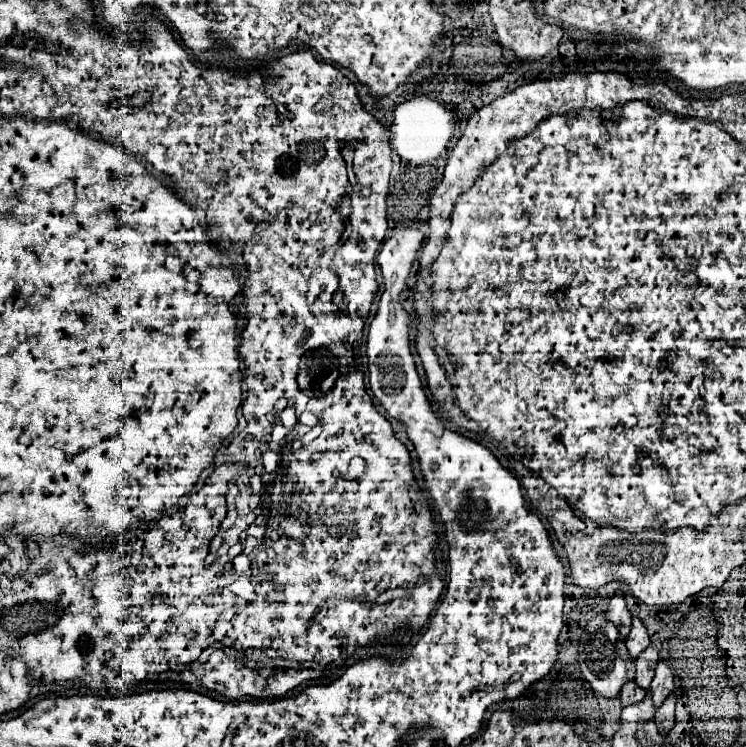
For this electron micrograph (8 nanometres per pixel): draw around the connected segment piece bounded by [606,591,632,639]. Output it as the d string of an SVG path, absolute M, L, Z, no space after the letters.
M616 591L616 595L610 599L610 607L608 607L606 617L618 625L622 639L626 639L626 635L628 635L628 631L630 631L630 619L632 619L632 613L630 613L626 601L624 601L622 591Z

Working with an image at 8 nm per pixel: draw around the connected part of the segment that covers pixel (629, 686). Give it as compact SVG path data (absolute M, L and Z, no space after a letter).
M628 681L622 691L620 691L620 699L622 699L622 705L632 705L632 703L638 703L644 699L644 689L640 689L636 685L636 681Z

